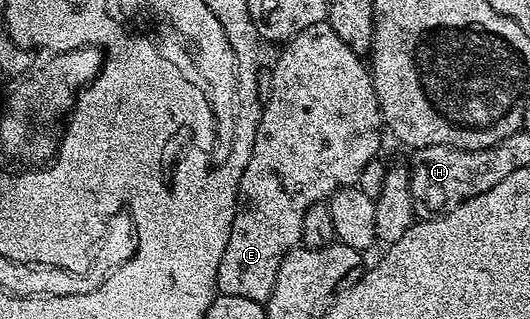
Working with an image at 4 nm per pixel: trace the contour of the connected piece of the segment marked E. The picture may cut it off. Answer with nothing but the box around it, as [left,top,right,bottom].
[217,20,383,302]

